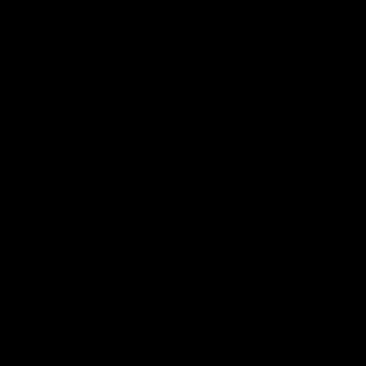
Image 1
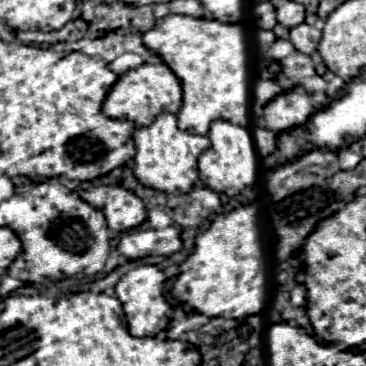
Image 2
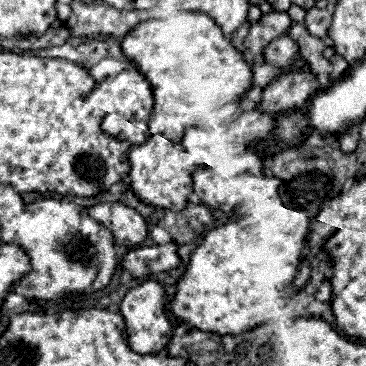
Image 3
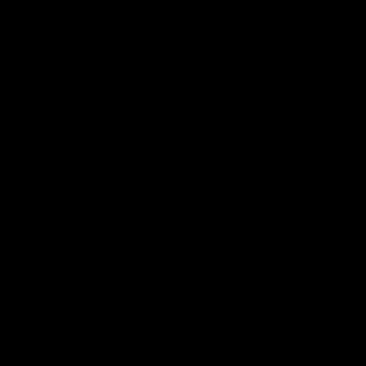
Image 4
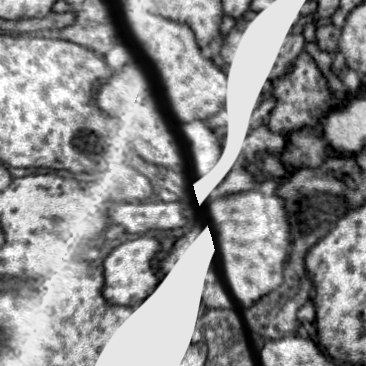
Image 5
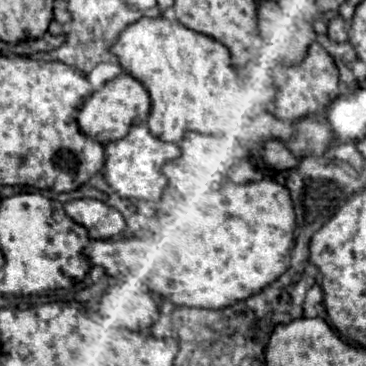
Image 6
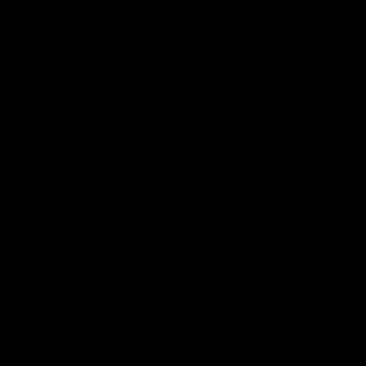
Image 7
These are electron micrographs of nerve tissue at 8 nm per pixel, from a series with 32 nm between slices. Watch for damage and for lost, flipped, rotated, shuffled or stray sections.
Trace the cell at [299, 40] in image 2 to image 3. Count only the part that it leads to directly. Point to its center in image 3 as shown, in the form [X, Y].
[319, 21]

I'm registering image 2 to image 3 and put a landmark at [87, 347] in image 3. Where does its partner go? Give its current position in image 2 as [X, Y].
[85, 331]

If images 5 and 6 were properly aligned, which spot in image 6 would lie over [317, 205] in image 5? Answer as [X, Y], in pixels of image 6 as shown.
[321, 192]

